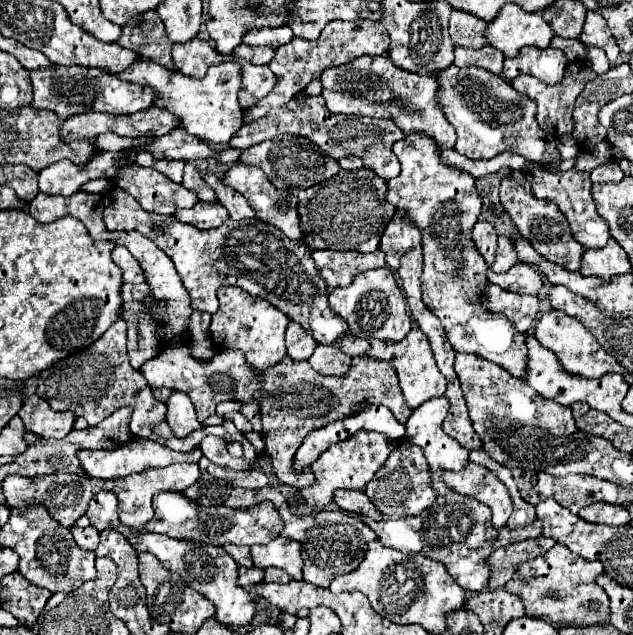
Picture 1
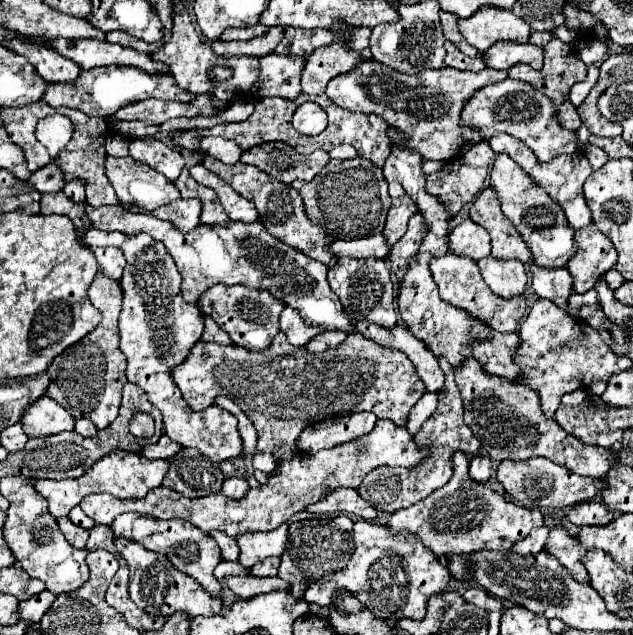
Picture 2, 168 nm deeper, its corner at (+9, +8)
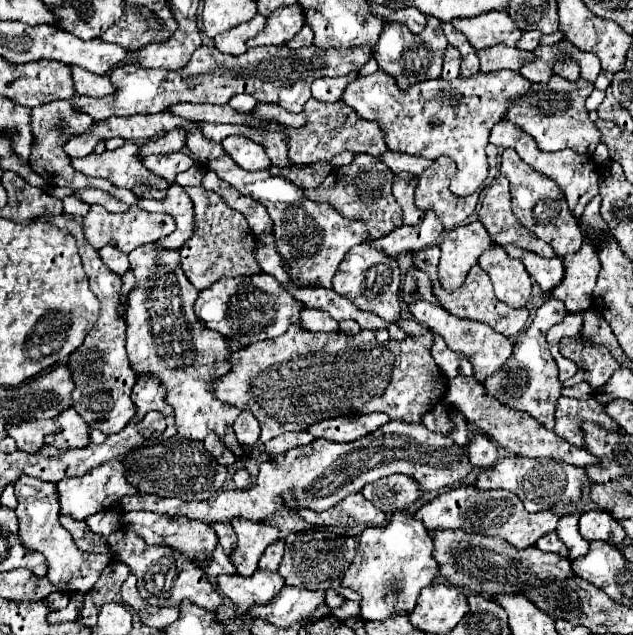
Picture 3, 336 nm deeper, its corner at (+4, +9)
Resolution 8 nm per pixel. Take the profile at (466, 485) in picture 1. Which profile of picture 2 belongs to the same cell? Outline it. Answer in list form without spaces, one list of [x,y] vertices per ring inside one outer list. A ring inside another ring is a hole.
[[[476,455],[470,461],[470,477],[478,483],[486,483],[490,479],[490,471],[492,471],[492,461],[488,457]]]

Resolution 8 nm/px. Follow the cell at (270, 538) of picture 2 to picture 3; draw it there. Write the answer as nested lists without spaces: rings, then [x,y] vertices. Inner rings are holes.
[[[241,518],[233,520],[231,524],[237,534],[237,548],[233,548],[229,558],[239,574],[251,576],[257,570],[263,550],[279,540],[279,530],[269,524],[257,524]]]

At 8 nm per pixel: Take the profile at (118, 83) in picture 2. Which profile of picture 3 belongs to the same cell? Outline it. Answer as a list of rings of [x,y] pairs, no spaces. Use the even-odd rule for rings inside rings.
[[[199,46],[191,62],[181,72],[171,70],[147,70],[139,64],[123,64],[111,70],[109,80],[115,86],[115,94],[107,98],[87,98],[75,94],[69,102],[87,112],[93,120],[109,116],[131,116],[131,114],[155,114],[167,110],[177,102],[193,104],[227,104],[233,94],[245,92],[255,96],[259,102],[275,102],[289,112],[301,112],[305,102],[311,98],[311,82],[321,76],[345,76],[361,68],[371,52],[367,48],[349,50],[321,50],[317,46],[291,50],[287,46],[261,46],[251,48],[241,56],[219,52],[215,46]]]

